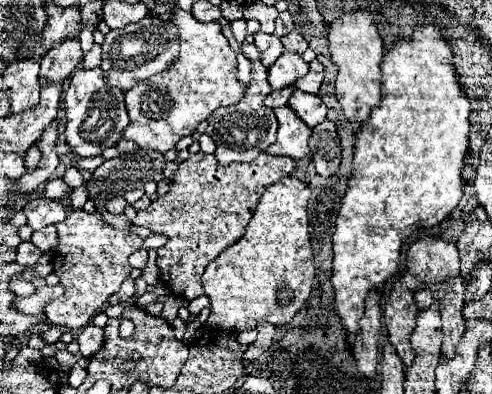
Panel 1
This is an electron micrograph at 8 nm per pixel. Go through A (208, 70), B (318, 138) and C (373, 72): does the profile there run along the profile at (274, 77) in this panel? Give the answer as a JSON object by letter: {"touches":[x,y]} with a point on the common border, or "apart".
{"A":"apart","B":"apart","C":"apart"}

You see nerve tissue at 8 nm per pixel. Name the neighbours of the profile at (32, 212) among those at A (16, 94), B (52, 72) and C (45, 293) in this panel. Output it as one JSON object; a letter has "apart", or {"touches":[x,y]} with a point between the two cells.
{"A":"apart","B":"apart","C":"apart"}

